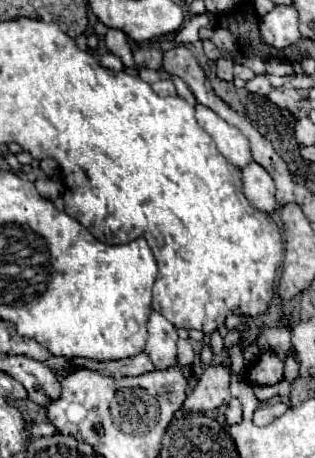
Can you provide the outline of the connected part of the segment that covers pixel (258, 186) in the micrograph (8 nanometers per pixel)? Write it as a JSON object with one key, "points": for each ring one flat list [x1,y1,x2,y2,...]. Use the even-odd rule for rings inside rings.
{"points":[[254,161,248,163,242,169,242,183,244,183,242,191,244,191,246,199,250,201,250,205,254,205,256,209,260,209,264,213,274,213,278,209,274,181,264,167,260,167]]}

